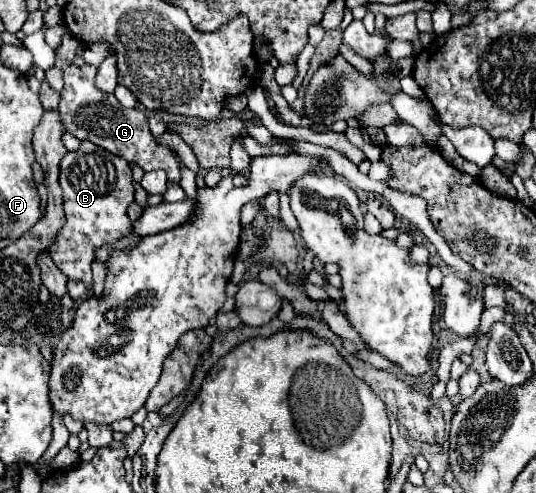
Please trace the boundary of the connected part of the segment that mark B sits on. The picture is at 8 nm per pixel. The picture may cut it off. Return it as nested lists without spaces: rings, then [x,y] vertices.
[[[82,140],[80,148],[76,152],[68,152],[60,162],[60,186],[64,190],[66,224],[50,246],[50,254],[64,276],[82,280],[90,290],[90,264],[94,260],[94,248],[112,244],[130,232],[132,222],[126,208],[134,200],[132,170],[124,158],[110,154],[90,140]]]

